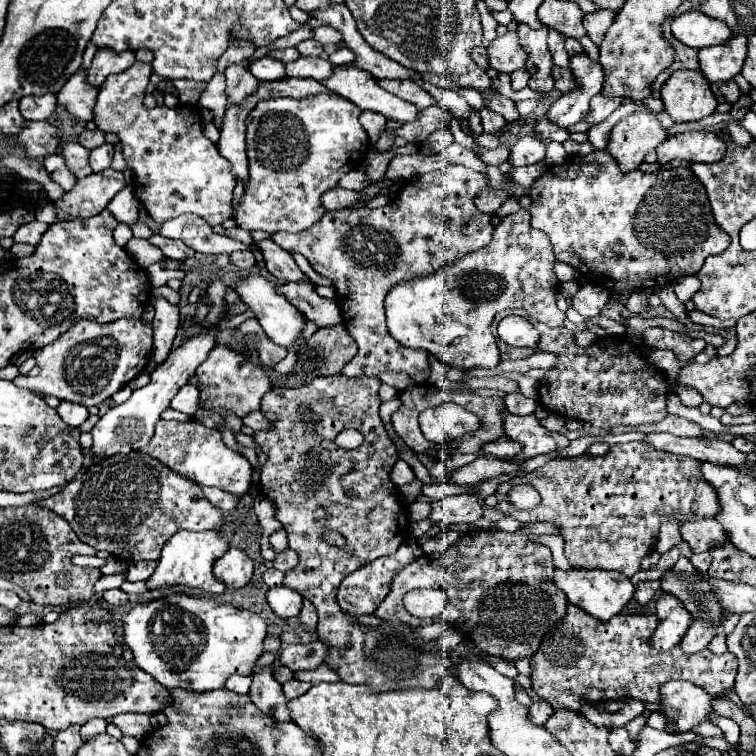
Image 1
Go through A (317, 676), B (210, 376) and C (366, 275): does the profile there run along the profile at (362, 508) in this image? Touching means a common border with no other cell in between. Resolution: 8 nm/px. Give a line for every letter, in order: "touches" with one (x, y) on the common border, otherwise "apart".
A: touches (332, 670)
B: touches (263, 396)
C: touches (357, 376)

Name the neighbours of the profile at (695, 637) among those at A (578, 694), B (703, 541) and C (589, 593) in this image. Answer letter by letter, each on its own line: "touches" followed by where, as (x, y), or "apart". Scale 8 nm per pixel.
A: touches (688, 653)
B: apart
C: apart

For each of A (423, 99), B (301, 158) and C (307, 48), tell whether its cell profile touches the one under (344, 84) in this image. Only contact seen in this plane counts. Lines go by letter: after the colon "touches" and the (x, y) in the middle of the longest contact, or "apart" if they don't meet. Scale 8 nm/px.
A: touches (397, 95)
B: touches (347, 99)
C: apart

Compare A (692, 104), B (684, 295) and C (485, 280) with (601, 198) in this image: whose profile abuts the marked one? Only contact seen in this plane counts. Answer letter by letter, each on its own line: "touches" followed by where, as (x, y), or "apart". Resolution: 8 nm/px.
A: apart
B: touches (685, 275)
C: touches (543, 233)

